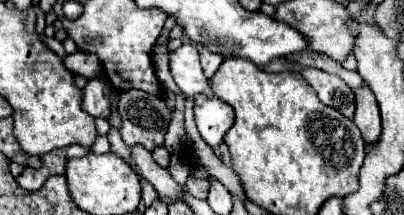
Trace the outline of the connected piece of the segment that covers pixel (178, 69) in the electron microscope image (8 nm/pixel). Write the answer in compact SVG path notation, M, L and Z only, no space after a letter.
M182 44L178 50L170 52L170 72L174 82L180 86L180 90L192 98L196 94L214 96L210 82L206 80L200 60L198 60L198 48L194 44Z

